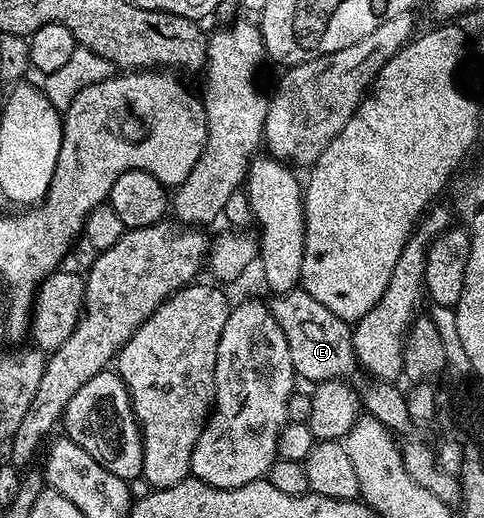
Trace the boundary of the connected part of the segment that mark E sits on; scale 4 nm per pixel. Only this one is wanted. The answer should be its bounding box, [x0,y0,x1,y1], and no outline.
[269,288,357,384]

